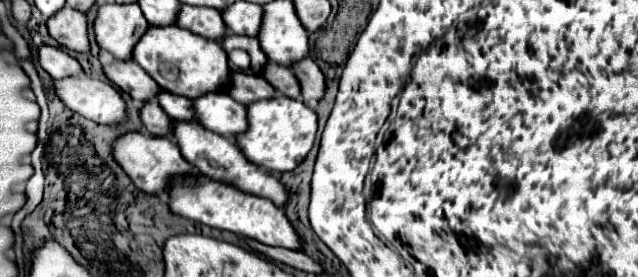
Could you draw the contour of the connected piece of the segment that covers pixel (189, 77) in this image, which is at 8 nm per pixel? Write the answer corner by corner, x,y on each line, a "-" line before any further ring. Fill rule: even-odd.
178,25
150,27
142,41
134,47
134,61
164,89
174,95
198,99
206,93
230,91
230,67
228,55
218,41
206,41

